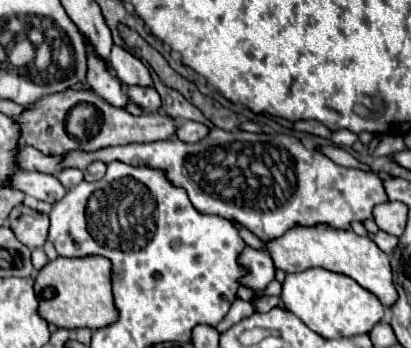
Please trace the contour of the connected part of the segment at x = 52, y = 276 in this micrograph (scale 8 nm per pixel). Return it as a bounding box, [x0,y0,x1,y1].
[35,255,117,329]

